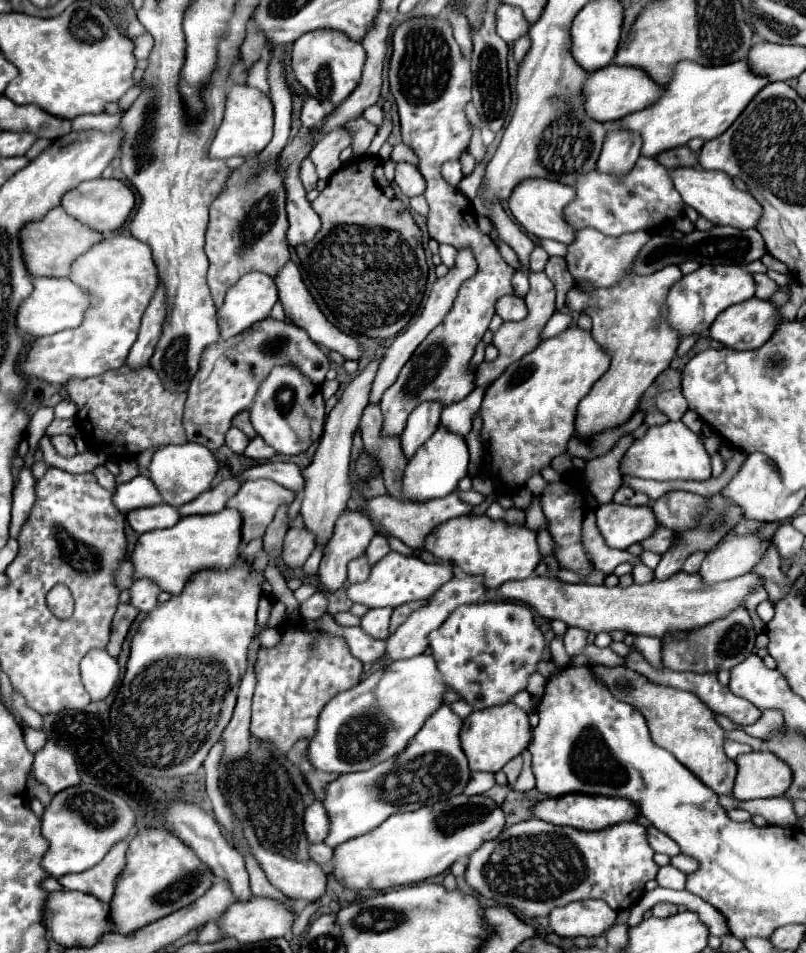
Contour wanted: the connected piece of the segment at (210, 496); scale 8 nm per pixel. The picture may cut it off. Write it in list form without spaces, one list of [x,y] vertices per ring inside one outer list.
[[[228,478],[224,482],[220,482],[216,488],[206,490],[204,494],[200,494],[196,500],[184,504],[178,508],[180,516],[190,516],[190,514],[212,514],[212,512],[220,512],[224,510],[224,502],[230,500],[230,496],[236,494],[236,490],[240,488],[242,482],[238,482],[238,478]]]

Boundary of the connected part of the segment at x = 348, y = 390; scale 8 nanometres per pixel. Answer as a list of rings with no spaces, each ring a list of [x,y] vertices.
[[[374,356],[368,362],[368,366],[364,370],[360,370],[352,378],[352,382],[344,388],[338,404],[328,414],[324,434],[320,438],[320,446],[314,454],[312,464],[302,470],[304,480],[306,480],[306,488],[302,492],[302,510],[300,510],[300,514],[302,514],[306,530],[316,536],[316,546],[322,546],[322,548],[330,542],[336,520],[342,516],[342,512],[348,510],[348,500],[350,500],[350,494],[352,494],[352,484],[350,484],[350,476],[348,476],[352,436],[354,436],[354,432],[360,424],[362,410],[368,404],[370,388],[372,388],[374,376],[378,372],[378,366],[380,366],[380,358]]]

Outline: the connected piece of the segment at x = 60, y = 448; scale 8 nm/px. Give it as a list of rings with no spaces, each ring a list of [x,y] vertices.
[[[52,436],[52,444],[60,456],[74,456],[76,454],[76,446],[74,446],[72,436]]]

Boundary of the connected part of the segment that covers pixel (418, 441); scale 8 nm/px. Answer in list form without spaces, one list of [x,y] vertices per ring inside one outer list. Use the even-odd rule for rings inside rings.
[[[420,404],[408,418],[406,430],[402,432],[402,450],[406,460],[410,460],[410,456],[414,456],[414,452],[434,434],[434,430],[438,428],[440,422],[440,414],[442,414],[442,404]]]

